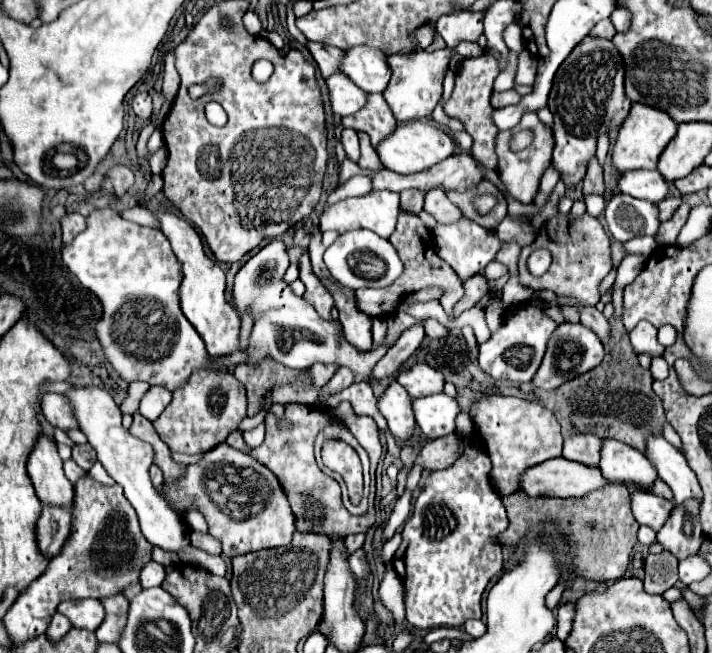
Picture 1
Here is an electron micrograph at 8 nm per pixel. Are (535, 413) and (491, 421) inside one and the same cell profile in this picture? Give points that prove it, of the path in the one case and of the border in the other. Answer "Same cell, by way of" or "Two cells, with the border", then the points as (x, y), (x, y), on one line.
Same cell, by way of (503, 431), (493, 428)

